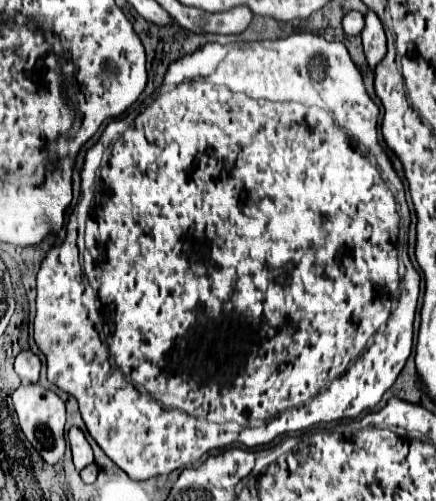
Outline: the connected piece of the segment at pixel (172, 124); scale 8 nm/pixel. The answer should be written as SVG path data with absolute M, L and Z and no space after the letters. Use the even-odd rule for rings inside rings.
M296 33L296 35L290 35L290 37L286 37L286 39L278 39L278 41L262 41L262 43L228 43L228 45L220 45L220 43L208 43L208 45L204 45L204 47L202 47L202 49L198 49L198 51L194 51L194 53L192 53L192 55L186 55L186 57L182 57L182 59L178 59L178 61L174 61L174 63L172 63L172 65L170 65L170 69L168 69L168 73L166 73L166 79L164 79L164 85L162 85L162 87L160 87L160 91L158 91L158 93L160 93L160 95L158 95L158 97L156 97L156 99L154 99L154 101L152 101L152 103L150 103L150 105L146 105L146 107L144 107L144 109L142 109L142 113L140 113L140 115L138 115L138 117L136 117L136 119L134 119L134 123L132 123L132 125L130 125L130 127L128 127L128 126L129 126L129 125L128 125L128 123L127 123L127 119L126 119L126 118L119 118L119 119L114 119L114 120L112 120L112 121L111 121L111 123L109 123L109 124L108 124L108 125L107 125L107 126L106 126L106 128L105 128L105 130L104 130L104 131L103 131L103 133L102 133L102 135L101 135L101 137L100 137L100 139L99 139L99 140L98 140L98 142L97 142L97 143L96 143L96 144L95 144L95 145L94 145L94 146L93 146L93 147L91 147L91 148L90 148L90 149L89 149L89 150L88 150L88 151L87 151L87 152L86 152L86 156L85 156L85 159L84 159L84 164L83 164L83 167L82 167L82 170L81 170L81 174L80 174L80 175L81 175L81 192L80 192L80 198L79 198L79 201L78 201L78 203L77 203L77 205L76 205L76 206L75 206L75 208L74 208L74 209L73 209L73 211L72 211L72 213L71 213L71 214L70 214L70 216L69 216L69 219L68 219L68 223L67 223L67 225L68 225L68 227L66 227L66 239L64 239L64 243L62 243L62 245L56 245L56 247L52 247L52 249L50 249L50 251L48 251L48 255L46 255L46 259L44 259L44 261L42 261L42 267L40 267L40 271L38 271L38 273L37 273L37 276L36 276L36 289L37 289L37 296L36 296L36 319L34 319L34 341L36 341L36 345L38 345L38 349L40 349L40 351L42 351L42 353L44 353L44 355L46 355L46 367L48 367L48 381L50 381L50 383L54 383L54 385L56 385L56 387L60 387L60 389L62 389L62 391L66 391L66 393L70 393L70 395L72 395L72 397L76 397L76 401L78 401L78 407L80 407L80 413L82 413L82 419L84 419L84 423L86 423L86 429L88 429L88 433L90 433L90 437L92 437L92 439L94 439L94 441L96 441L96 443L98 443L98 445L100 445L100 447L102 447L102 451L104 451L104 453L106 453L106 455L108 455L108 457L110 457L110 459L112 459L112 461L114 461L114 463L116 463L116 465L118 465L118 467L120 467L120 469L122 469L122 471L126 471L126 475L128 475L128 477L130 477L130 479L136 479L136 481L146 481L146 479L150 479L150 477L156 477L156 475L166 475L166 473L172 473L172 471L174 471L174 469L178 469L178 467L188 467L188 465L194 465L194 463L196 463L196 461L200 461L200 457L202 457L202 455L206 455L206 453L208 453L208 451L214 451L214 449L222 449L222 447L228 447L228 445L232 445L232 443L240 443L240 445L246 445L246 447L260 447L260 445L268 445L268 443L270 443L270 441L274 441L274 439L276 439L276 437L278 437L278 435L284 435L284 434L285 434L285 433L294 433L294 432L296 432L296 431L303 431L303 430L304 430L304 429L306 429L306 430L307 430L307 429L309 429L309 428L311 428L311 427L313 427L313 426L316 426L316 425L318 425L318 424L320 424L320 423L330 423L330 422L332 422L332 421L341 421L341 420L350 420L350 419L351 419L351 420L353 420L353 419L356 419L356 418L357 418L357 417L358 417L358 415L360 415L360 413L362 413L362 411L366 411L366 409L372 409L372 407L376 407L376 405L378 405L378 401L380 401L380 399L382 399L382 395L384 395L384 393L386 393L386 391L388 391L388 389L390 389L390 387L392 387L392 383L394 383L394 381L396 381L396 377L398 377L398 373L400 373L400 371L402 371L402 367L404 367L404 363L406 363L406 359L408 359L408 355L410 355L410 351L412 351L412 346L413 346L413 337L414 337L414 327L413 327L413 325L414 325L414 319L415 319L415 314L416 314L416 307L417 307L417 301L418 301L418 297L419 297L419 291L420 291L420 275L419 275L419 273L418 273L418 271L416 271L416 269L414 269L414 267L412 267L412 265L410 265L410 261L406 261L406 273L404 273L404 279L402 279L402 291L400 291L400 294L399 294L399 297L398 297L398 300L397 300L397 303L396 303L396 307L394 307L394 311L392 311L392 301L394 301L394 297L396 297L396 291L398 291L398 285L400 285L400 277L398 277L398 211L396 211L396 197L398 197L398 199L404 199L404 187L402 187L402 183L400 183L400 179L398 179L398 177L394 177L394 176L397 176L397 174L396 174L396 173L395 173L395 171L394 171L394 169L393 169L393 167L392 167L392 164L391 164L391 162L390 162L390 161L389 161L389 158L388 158L388 156L387 156L387 155L386 155L386 154L385 154L385 153L382 153L382 147L380 147L380 145L378 145L378 131L376 131L376 121L378 121L378 119L376 119L376 117L378 117L378 107L376 107L376 103L374 103L374 101L372 101L372 99L370 99L370 97L368 97L368 93L366 93L366 89L364 89L364 83L362 83L362 75L360 75L360 71L358 71L358 67L356 67L356 65L354 65L354 63L352 63L352 59L350 59L350 55L348 55L348 51L346 51L346 47L344 47L344 45L342 45L342 43L328 43L328 41L326 41L326 39L324 39L324 37L320 37L320 35L310 35L310 33ZM358 143L359 143L359 144L362 144L362 145L364 145L364 146L366 146L366 147L368 147L368 149L370 149L370 151L374 151L374 155L379 155L379 161L378 161L378 166L379 166L379 169L380 169L380 172L381 172L381 176L382 176L382 178L383 178L383 180L384 180L384 181L385 181L385 182L386 182L386 183L387 183L387 184L388 184L388 185L389 185L389 183L390 183L390 187L392 187L392 189L394 189L394 191L396 191L396 197L394 197L394 193L392 193L392 191L390 191L390 189L388 189L388 187L386 187L386 183L384 183L384 181L382 181L382 179L380 179L380 173L378 173L378 169L376 169L376 167L374 167L374 165L370 165L370 163L368 163L368 161L366 161L366 157L364 157L364 155L362 155L362 151L360 151L360 147L358 147ZM87 220L88 220L88 225L86 225L86 253L84 253L84 271L82 271L82 267L80 267L80 261L78 261L78 247L77 247L77 237L78 237L78 227L79 227L79 226L78 226L78 225L80 225L80 224L86 224L86 222L87 222ZM84 273L86 273L86 277L88 277L88 281L90 281L90 285L92 285L92 287L94 287L94 289L96 289L96 291L98 291L98 299L100 299L100 303L102 303L102 307L100 307L100 315L102 315L102 321L104 321L104 327L102 327L102 329L104 329L104 335L106 335L106 341L104 341L104 343L100 343L100 335L98 335L98 331L96 331L96 327L94 327L94 323L90 323L90 319L88 319L88 309L86 309L86 307L84 307L84 305L82 305L82 293L84 293ZM384 323L386 323L386 329L384 329L384 331L378 331L378 329L380 329L380 325L384 325ZM226 423L234 423L234 425L236 425L236 427L238 427L238 429L240 429L240 431L238 431L238 433L236 433L236 431L218 431L218 429L226 429L226 427L224 427L224 425L226 425Z

